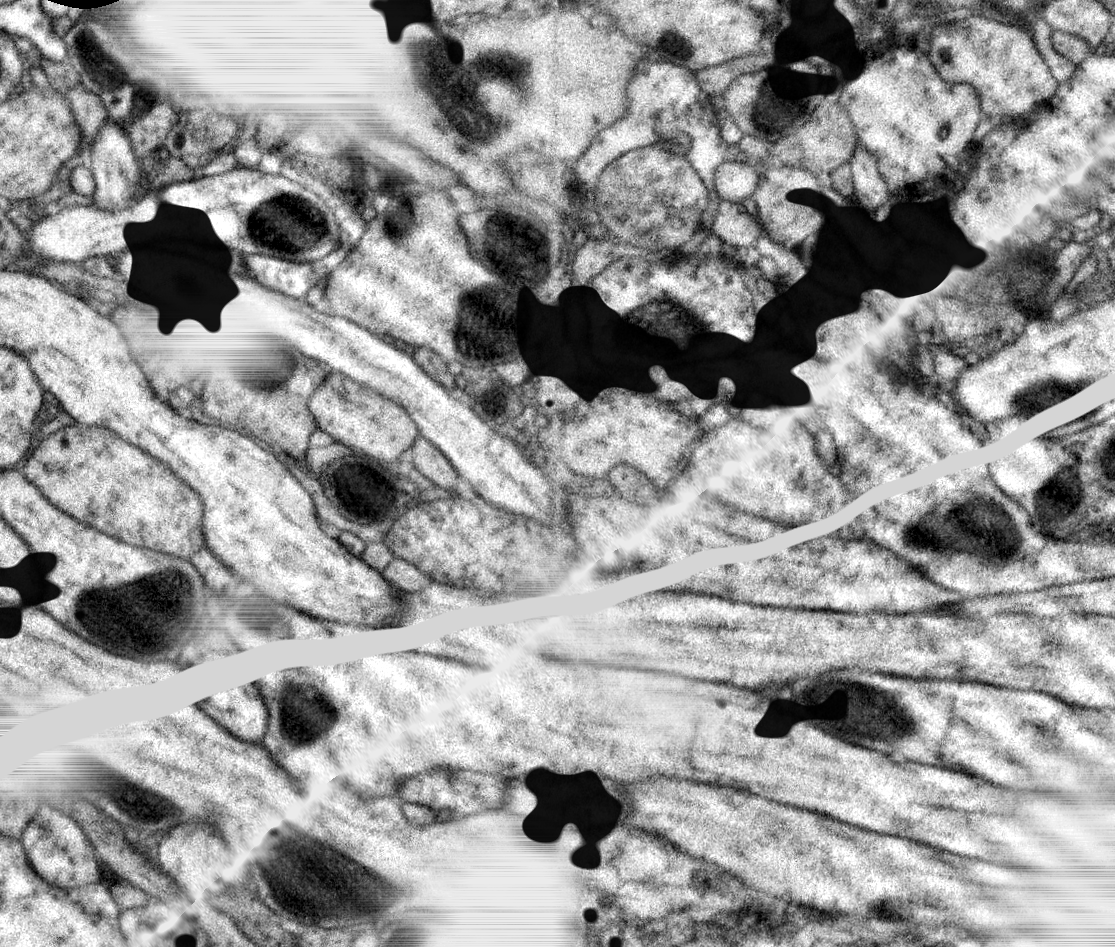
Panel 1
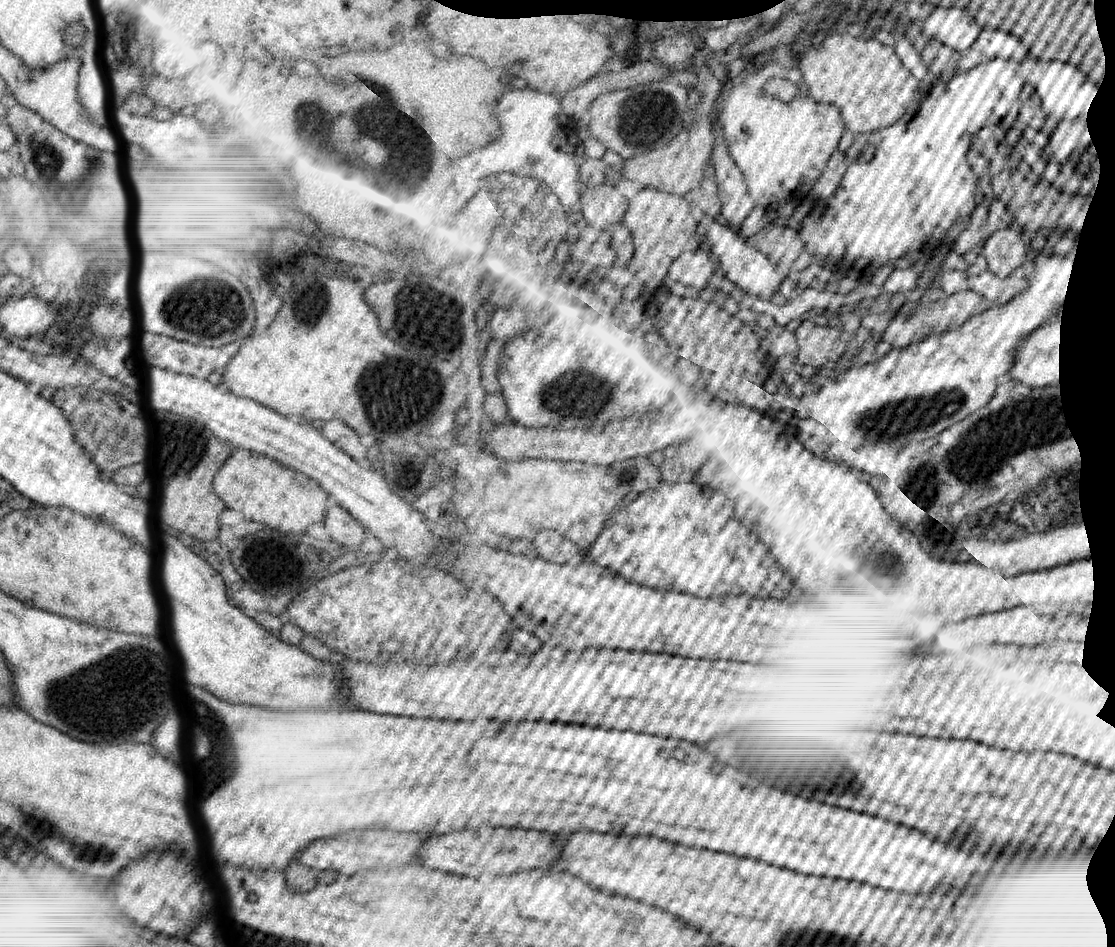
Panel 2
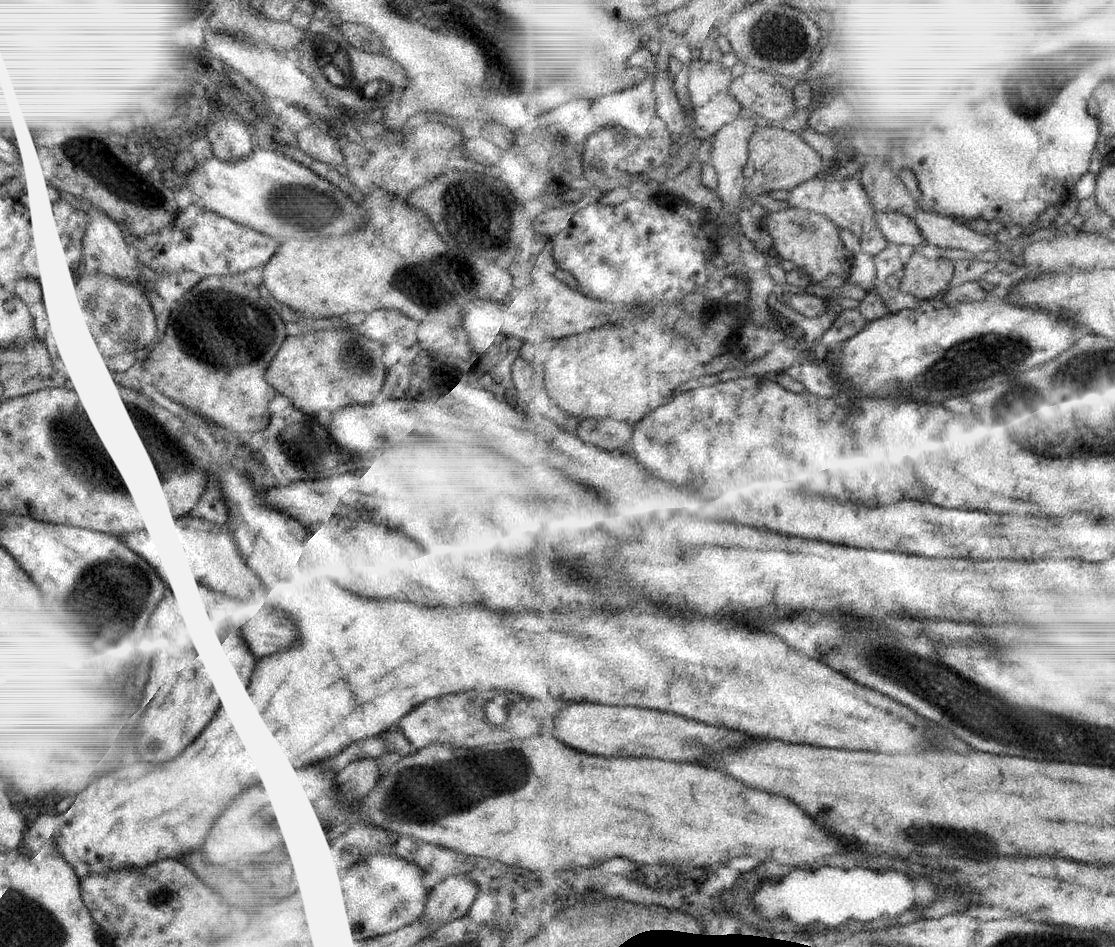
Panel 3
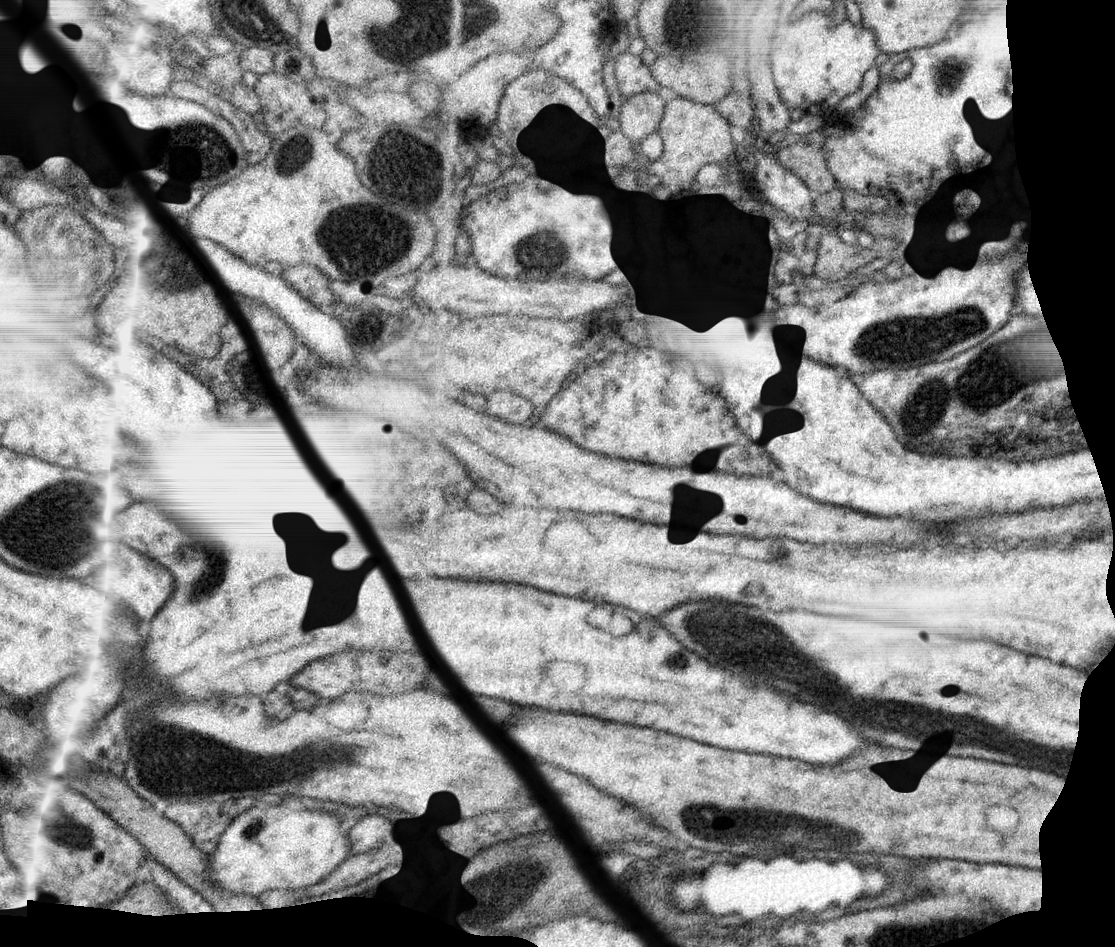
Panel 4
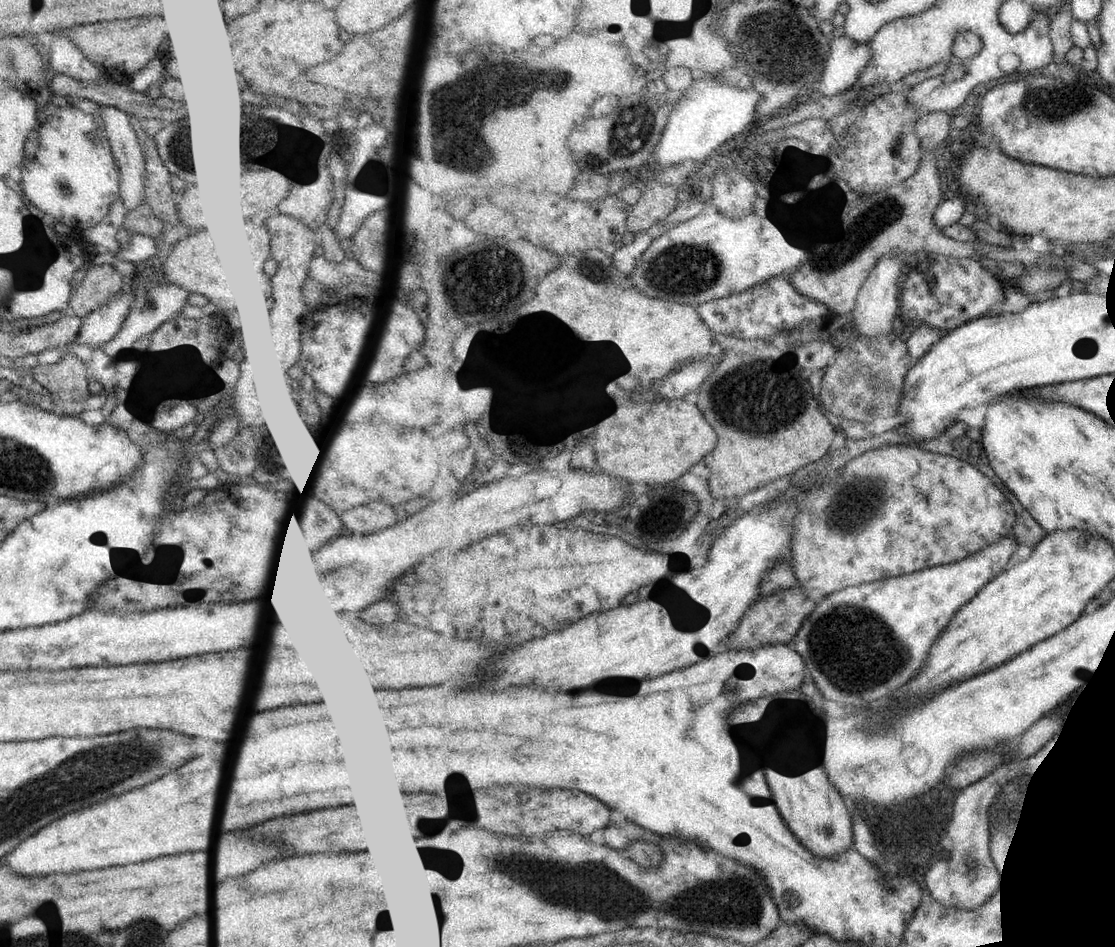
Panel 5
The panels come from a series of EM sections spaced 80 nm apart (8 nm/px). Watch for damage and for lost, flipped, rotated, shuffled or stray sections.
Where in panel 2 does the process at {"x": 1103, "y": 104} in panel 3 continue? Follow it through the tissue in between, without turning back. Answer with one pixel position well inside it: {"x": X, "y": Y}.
{"x": 1039, "y": 206}

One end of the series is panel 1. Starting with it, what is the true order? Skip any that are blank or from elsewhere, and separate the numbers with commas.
1, 2, 4, 5, 3

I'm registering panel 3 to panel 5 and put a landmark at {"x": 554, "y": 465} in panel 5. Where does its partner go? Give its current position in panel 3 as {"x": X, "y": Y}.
{"x": 416, "y": 402}

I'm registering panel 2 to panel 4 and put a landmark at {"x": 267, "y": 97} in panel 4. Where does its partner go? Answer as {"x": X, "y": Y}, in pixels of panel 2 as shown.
{"x": 282, "y": 255}

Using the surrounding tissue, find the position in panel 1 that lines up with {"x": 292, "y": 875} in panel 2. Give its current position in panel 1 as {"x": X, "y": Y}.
{"x": 403, "y": 814}

